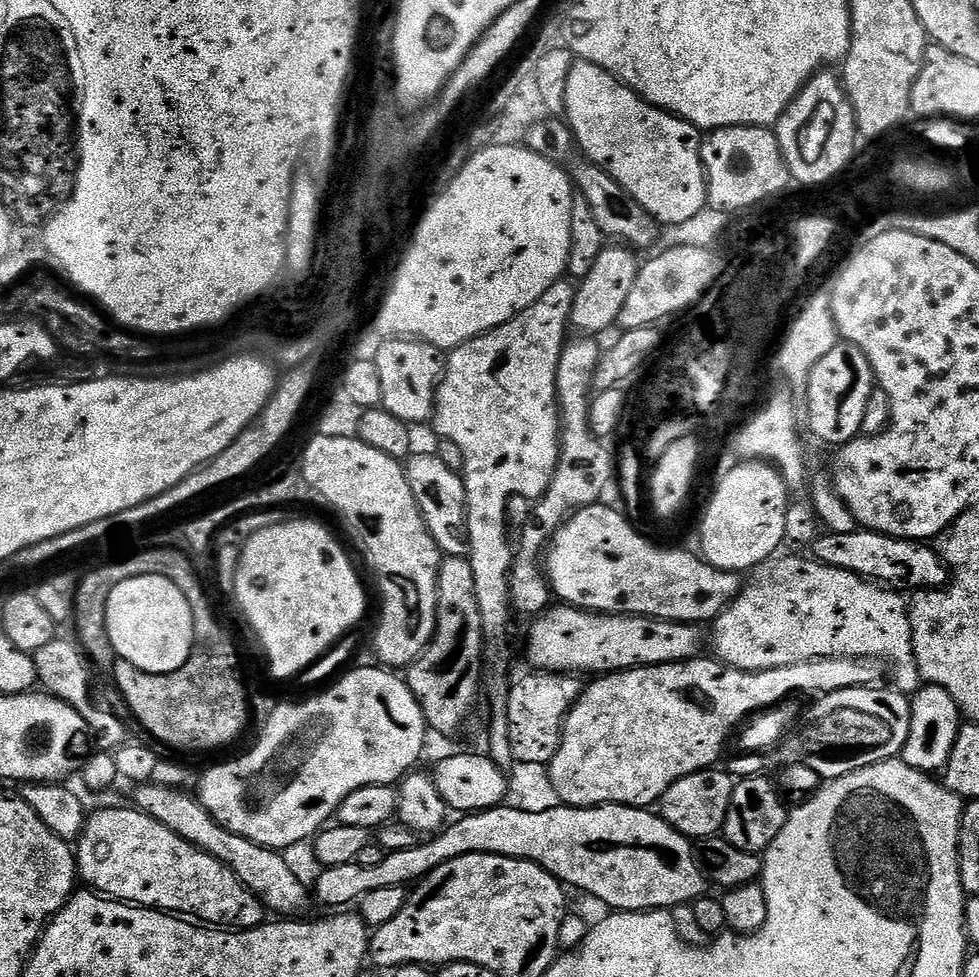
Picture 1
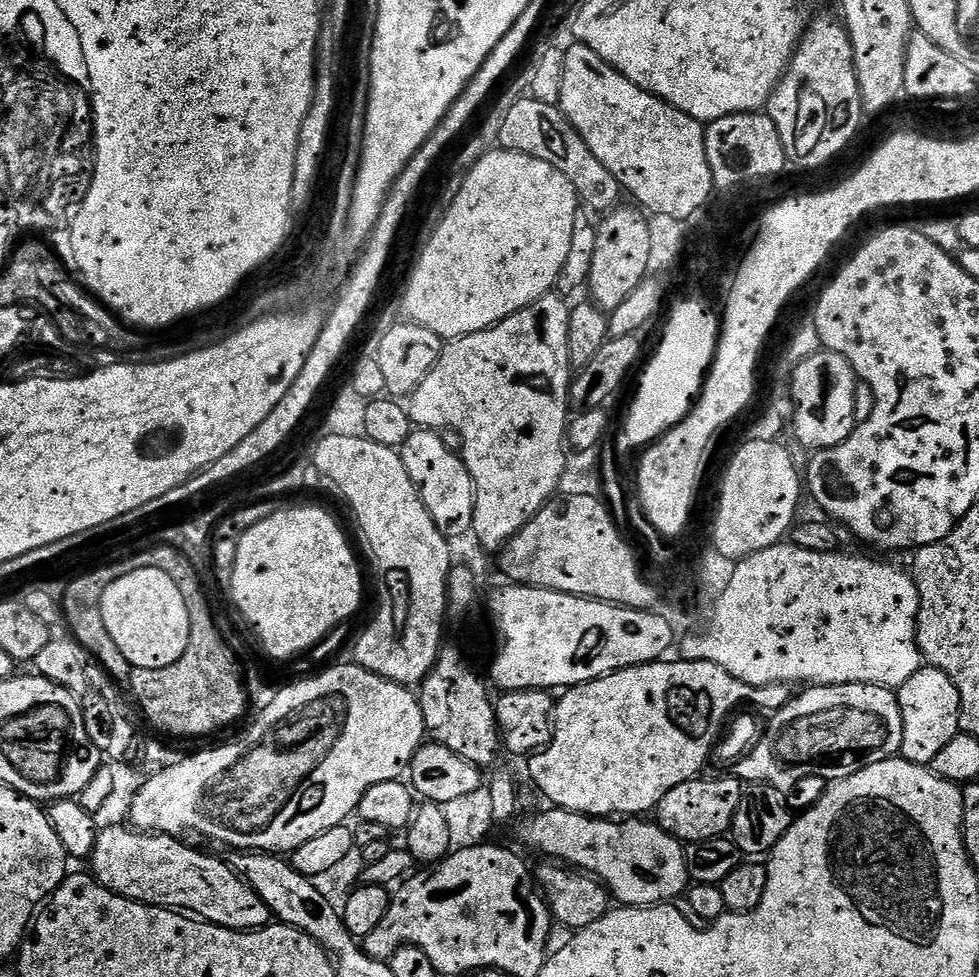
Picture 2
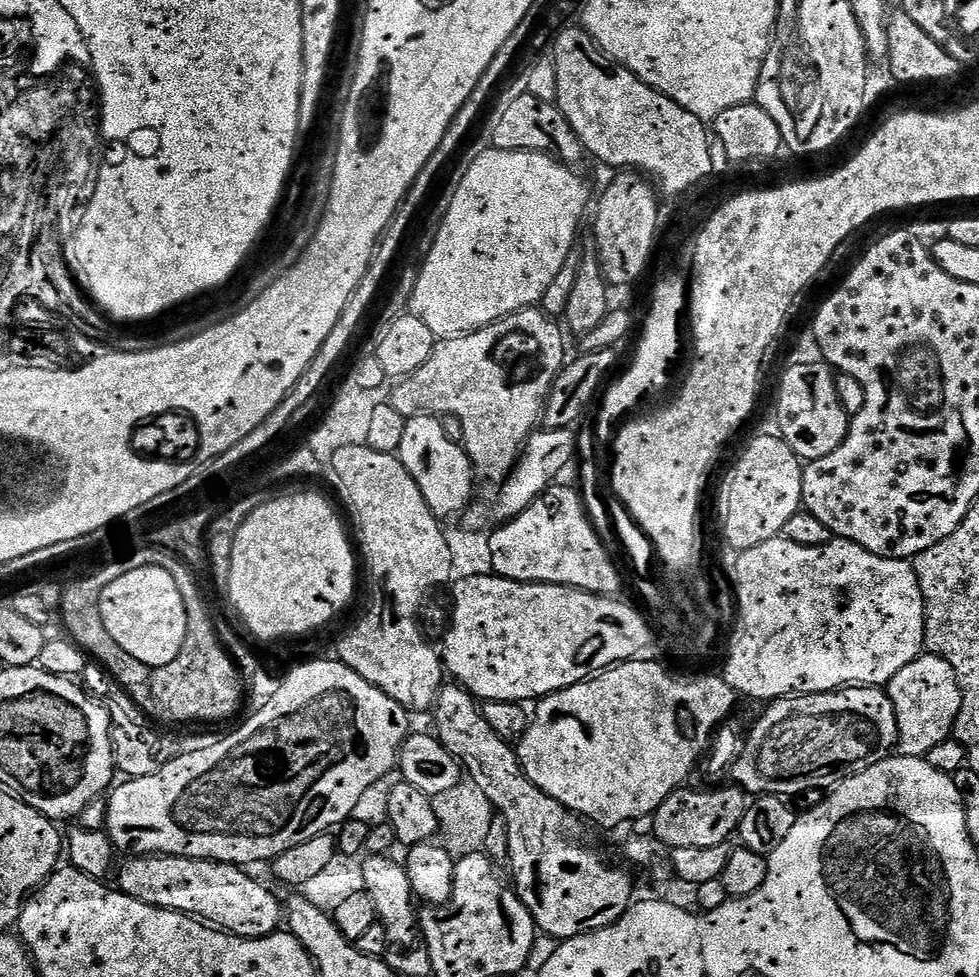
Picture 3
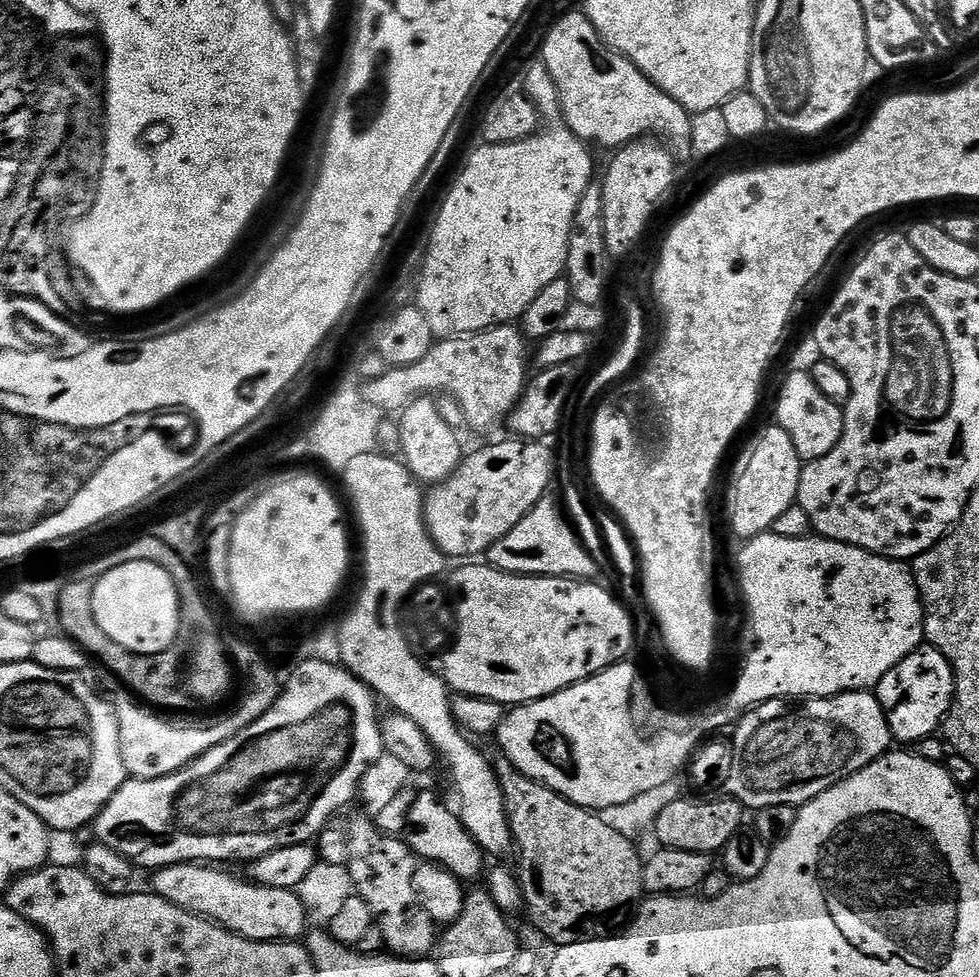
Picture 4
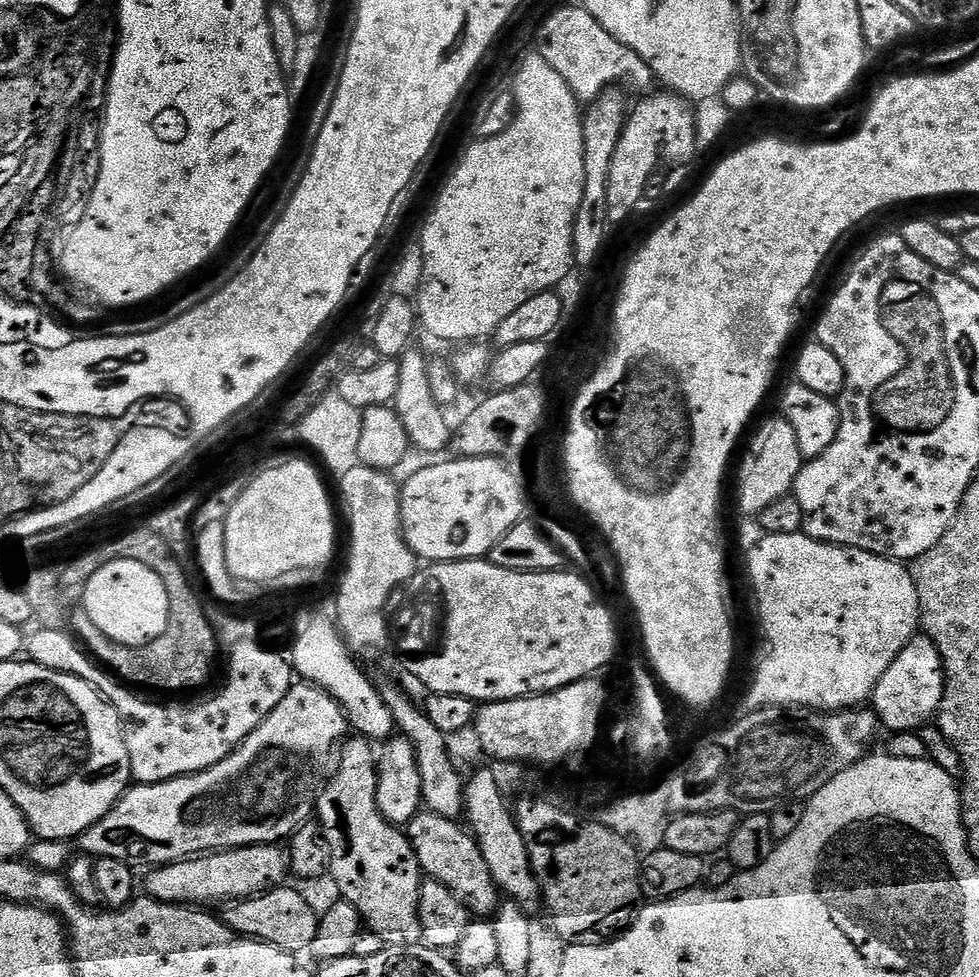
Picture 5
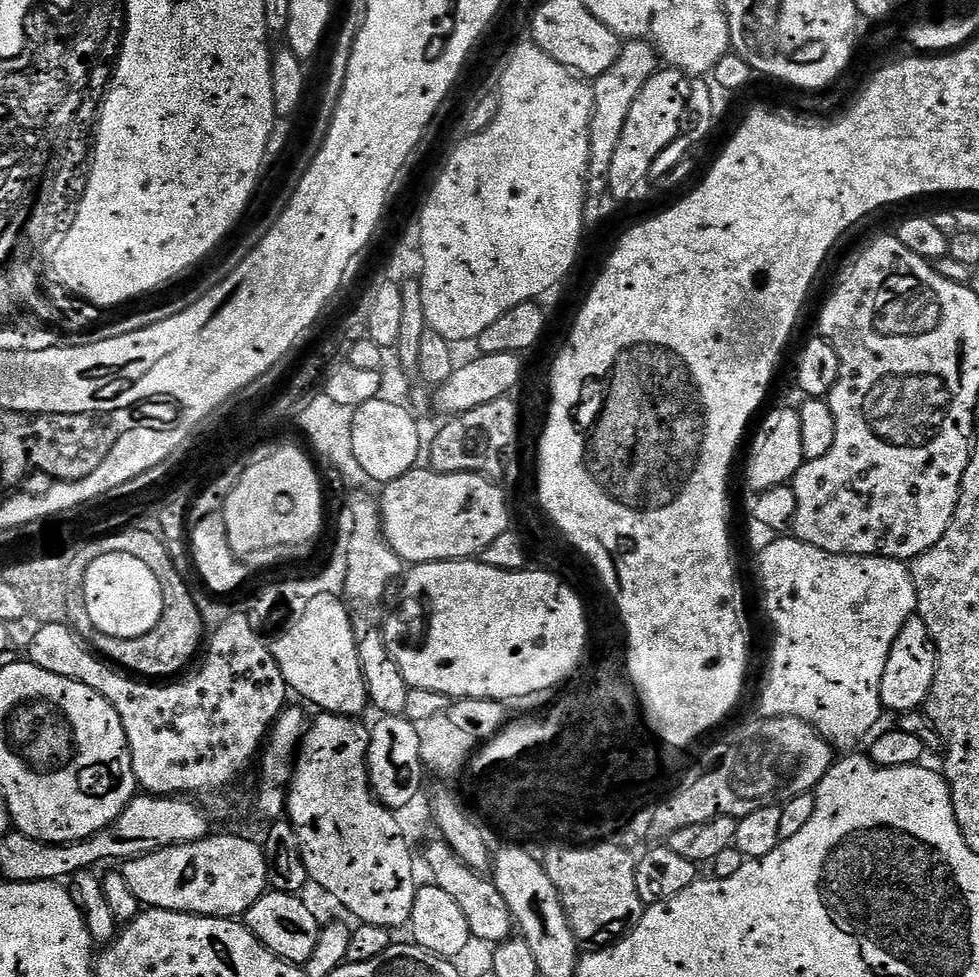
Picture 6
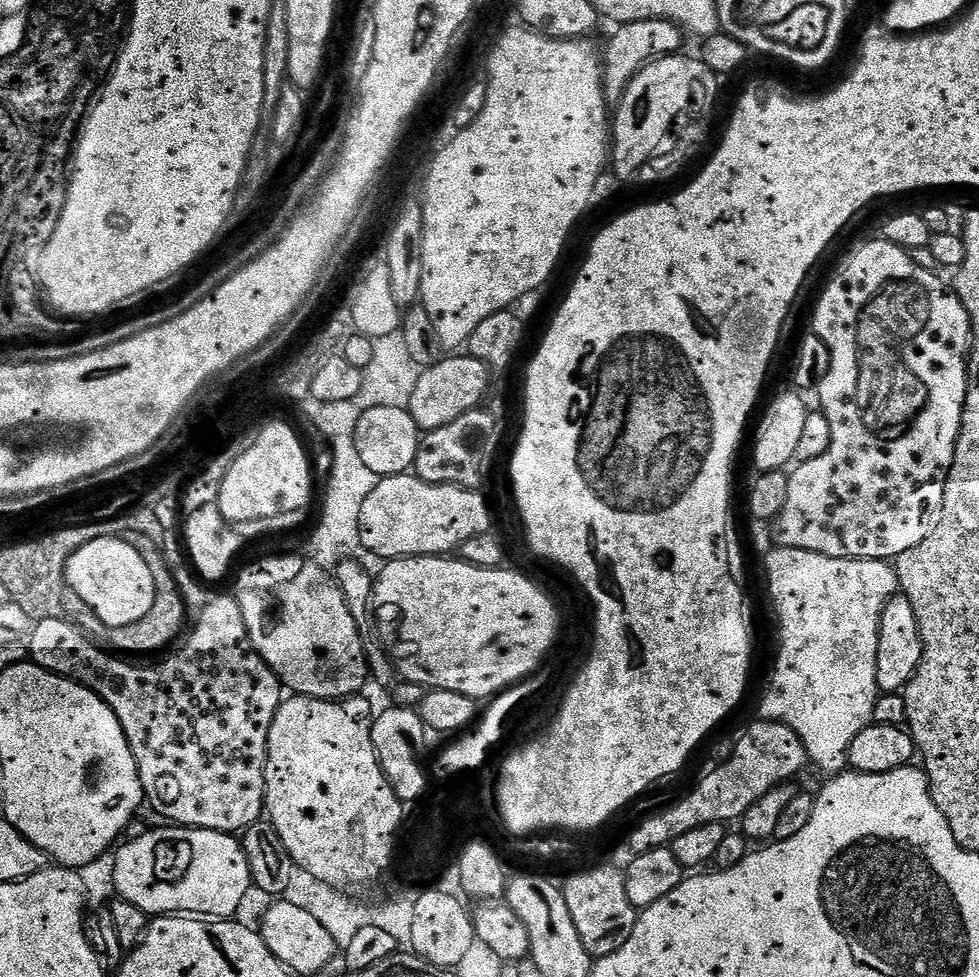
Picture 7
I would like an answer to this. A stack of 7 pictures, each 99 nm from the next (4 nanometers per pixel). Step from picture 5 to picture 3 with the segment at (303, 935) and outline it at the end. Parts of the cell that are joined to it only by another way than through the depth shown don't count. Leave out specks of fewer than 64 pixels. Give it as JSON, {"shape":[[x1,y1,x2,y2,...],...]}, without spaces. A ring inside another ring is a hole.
{"shape":[[132,856,119,865,119,891,130,898,138,898,138,902,146,902,155,908,169,908,175,912,184,912,187,916,195,916,209,925,234,936,244,936,247,940,257,940,263,936,271,936,281,927,286,916,286,908,270,889,259,884,252,876,247,876,243,867,234,864,219,864,216,860,191,860,185,856]]}

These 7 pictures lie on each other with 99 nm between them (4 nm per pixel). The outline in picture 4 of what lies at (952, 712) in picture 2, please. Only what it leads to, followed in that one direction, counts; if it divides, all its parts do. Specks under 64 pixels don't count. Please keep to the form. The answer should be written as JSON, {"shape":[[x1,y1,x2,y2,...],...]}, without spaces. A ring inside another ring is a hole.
{"shape":[[921,646,902,658,902,662,895,664,876,683,874,695,886,714,893,741,900,743,901,740,904,743,901,745,915,746,918,741,941,731,952,708,952,697,956,695,956,676,941,652,931,646]]}

